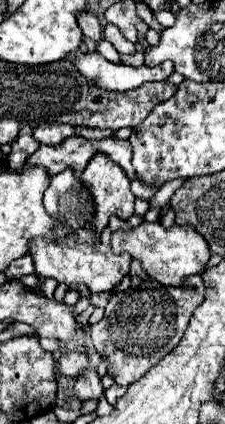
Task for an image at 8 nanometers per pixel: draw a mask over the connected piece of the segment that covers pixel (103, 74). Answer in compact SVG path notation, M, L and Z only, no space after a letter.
M72 53L66 61L70 61L88 83L110 91L128 91L146 81L164 81L172 73L170 61L156 67L130 67L124 63L112 63L98 53Z

